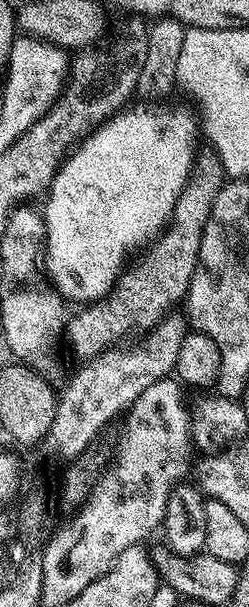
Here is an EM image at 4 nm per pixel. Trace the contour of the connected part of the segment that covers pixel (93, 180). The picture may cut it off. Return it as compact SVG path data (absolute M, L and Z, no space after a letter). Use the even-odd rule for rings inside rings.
M141 99L138 100L138 102L138 105L133 105L134 103L126 104L120 111L114 113L113 116L108 117L107 120L102 121L100 125L96 126L96 128L62 160L61 164L57 167L57 172L53 174L53 182L49 184L47 190L47 196L49 196L49 198L45 201L45 209L43 208L43 216L45 219L43 269L47 277L53 280L54 286L52 285L52 288L56 290L62 298L68 299L70 302L73 300L81 301L77 303L92 303L108 297L114 286L117 285L123 270L126 268L125 260L127 260L132 253L139 252L144 245L147 245L146 247L152 246L165 232L167 226L173 220L173 212L179 203L181 192L183 192L185 186L189 184L191 174L194 172L194 170L192 171L193 156L197 153L197 137L199 139L199 121L195 113L192 113L189 109L184 109L181 105L163 105L167 103L162 103L157 99Z

